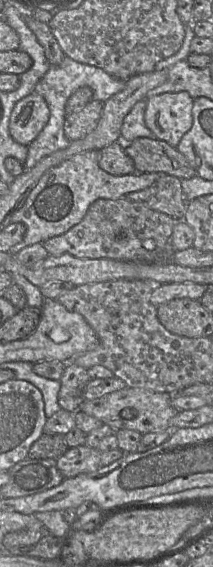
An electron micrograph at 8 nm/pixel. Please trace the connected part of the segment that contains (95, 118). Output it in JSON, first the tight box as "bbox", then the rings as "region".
{"bbox":[64,100,103,142],"region":[[[91,100],[79,112],[67,116],[64,123],[64,134],[71,142],[88,136],[98,125],[103,111],[103,103]]]}

